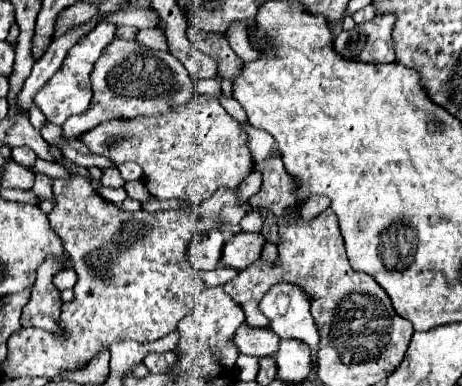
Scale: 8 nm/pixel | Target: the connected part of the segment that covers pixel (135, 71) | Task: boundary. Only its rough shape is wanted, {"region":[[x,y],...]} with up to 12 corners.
{"region":[[123,38],[93,66],[81,136],[105,120],[163,114],[195,96],[173,54]]}

